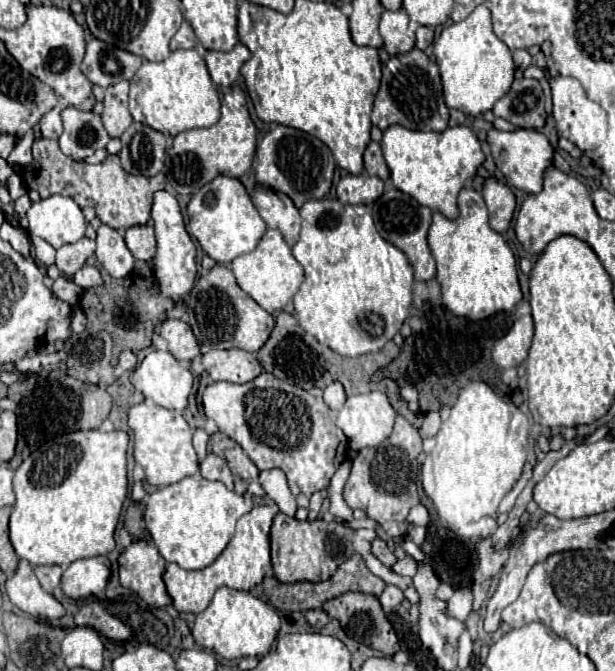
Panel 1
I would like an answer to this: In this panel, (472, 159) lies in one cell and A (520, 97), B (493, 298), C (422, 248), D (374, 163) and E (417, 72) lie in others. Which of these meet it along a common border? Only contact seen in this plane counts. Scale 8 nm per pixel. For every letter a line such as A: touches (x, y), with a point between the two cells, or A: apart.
A: apart
B: touches (457, 208)
C: touches (412, 197)
D: touches (385, 162)
E: touches (415, 129)

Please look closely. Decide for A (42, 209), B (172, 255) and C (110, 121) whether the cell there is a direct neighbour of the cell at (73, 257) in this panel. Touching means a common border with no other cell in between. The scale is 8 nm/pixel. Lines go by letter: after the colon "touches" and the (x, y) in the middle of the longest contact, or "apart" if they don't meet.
A: touches (70, 243)
B: apart
C: apart

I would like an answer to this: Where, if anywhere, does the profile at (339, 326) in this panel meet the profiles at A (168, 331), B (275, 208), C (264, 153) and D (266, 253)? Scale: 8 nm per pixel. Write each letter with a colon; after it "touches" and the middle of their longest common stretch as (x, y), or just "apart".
A: apart
B: touches (300, 227)
C: touches (312, 199)
D: touches (303, 270)

